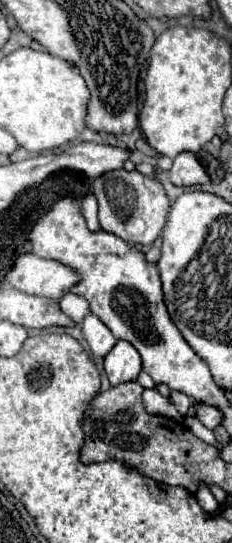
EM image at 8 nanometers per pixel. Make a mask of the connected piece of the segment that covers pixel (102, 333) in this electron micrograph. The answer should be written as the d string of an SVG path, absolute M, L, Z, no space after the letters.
M90 312L86 314L86 318L82 322L82 332L84 332L84 338L90 344L90 350L96 358L104 358L112 350L112 346L116 344L116 338L104 326L104 322Z

